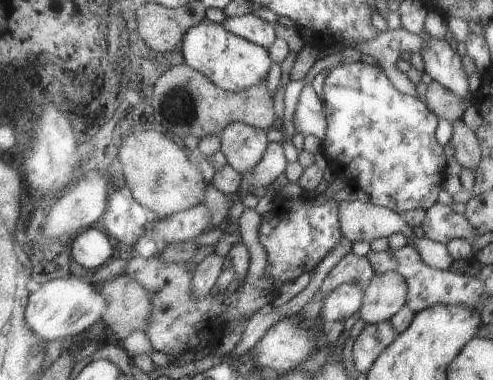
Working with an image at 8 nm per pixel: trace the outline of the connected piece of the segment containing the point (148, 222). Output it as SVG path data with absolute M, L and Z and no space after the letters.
M128 186L118 188L118 190L113 190L112 188L108 194L110 194L110 196L108 196L110 200L108 200L108 208L106 208L104 214L105 220L103 225L109 236L116 238L124 245L129 244L133 246L136 244L136 240L139 240L146 232L150 232L150 230L154 228L154 224L156 224L158 220L168 218L168 216L160 216L158 212L150 210L150 207L142 206L142 203L139 203L138 199L134 198L132 190L130 190Z

